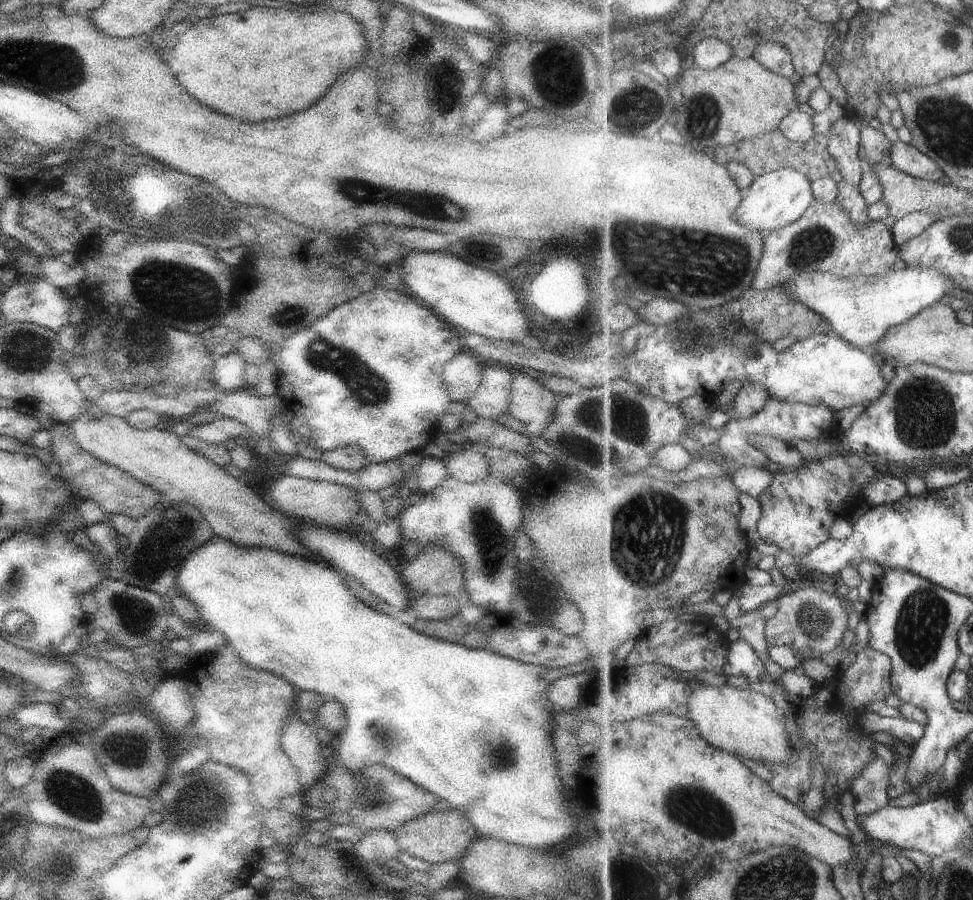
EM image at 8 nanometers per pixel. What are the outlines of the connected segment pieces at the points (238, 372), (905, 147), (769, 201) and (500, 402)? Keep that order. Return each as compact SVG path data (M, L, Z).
M238 352L223 357L212 358L214 361L214 380L224 390L234 392L246 385L244 380L247 362Z
M902 140L894 142L892 162L902 172L921 179L938 182L946 176L940 163L928 156L927 153L922 152L916 145Z
M796 168L770 171L767 175L757 177L756 182L748 190L750 194L744 194L744 202L736 210L734 218L740 218L744 224L750 224L752 228L762 230L765 234L794 224L799 218L806 215L812 204L817 201L814 196L813 181Z
M483 363L483 376L468 406L478 417L489 420L508 413L512 392L512 375L505 364Z

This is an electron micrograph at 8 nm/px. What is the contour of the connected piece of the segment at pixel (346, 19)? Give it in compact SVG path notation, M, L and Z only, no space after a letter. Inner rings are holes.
M329 5L326 10L304 14L284 8L250 8L244 14L216 14L200 19L190 30L178 34L176 43L165 53L178 82L212 110L240 120L272 120L316 104L340 74L367 60L369 43L358 20Z

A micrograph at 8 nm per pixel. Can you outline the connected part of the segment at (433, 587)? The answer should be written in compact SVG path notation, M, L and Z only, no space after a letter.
M426 546L424 550L419 550L415 560L406 563L399 571L404 584L409 590L416 590L416 592L426 594L426 596L450 595L458 598L459 613L469 626L479 624L480 620L489 613L486 608L482 608L482 606L478 608L478 604L470 602L468 592L464 590L464 568L462 568L462 562L450 550L446 550L444 546Z

